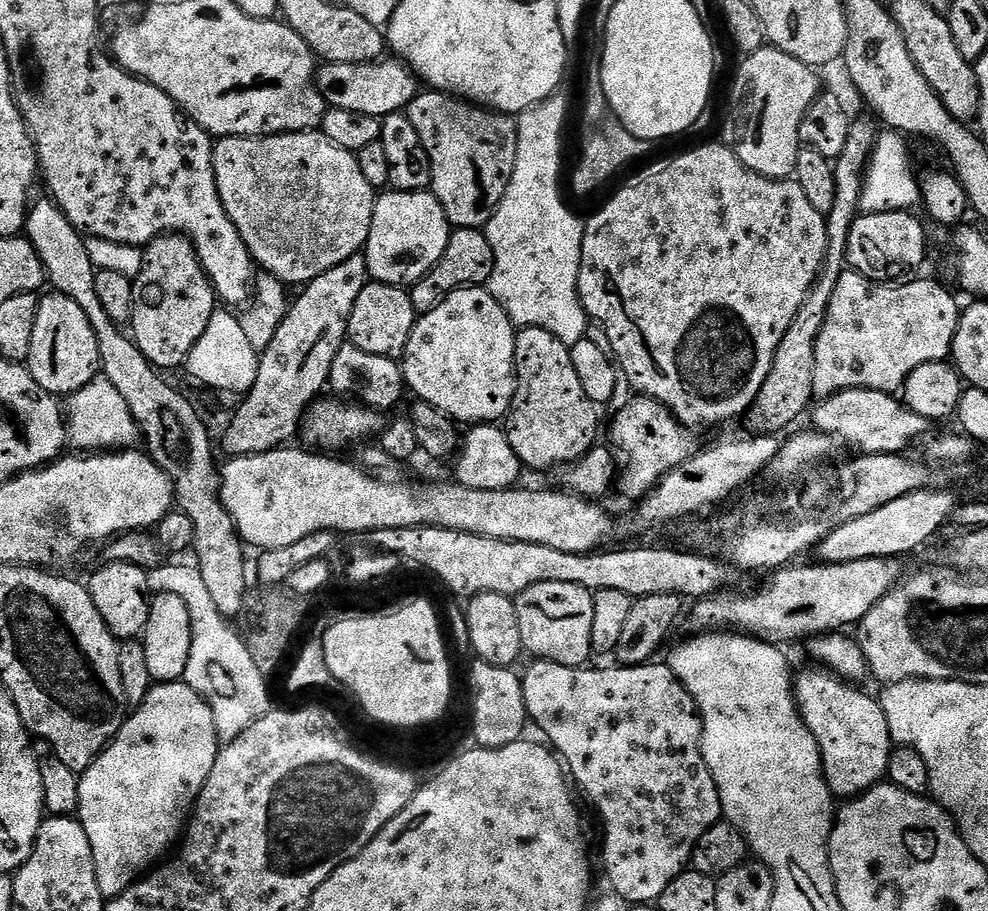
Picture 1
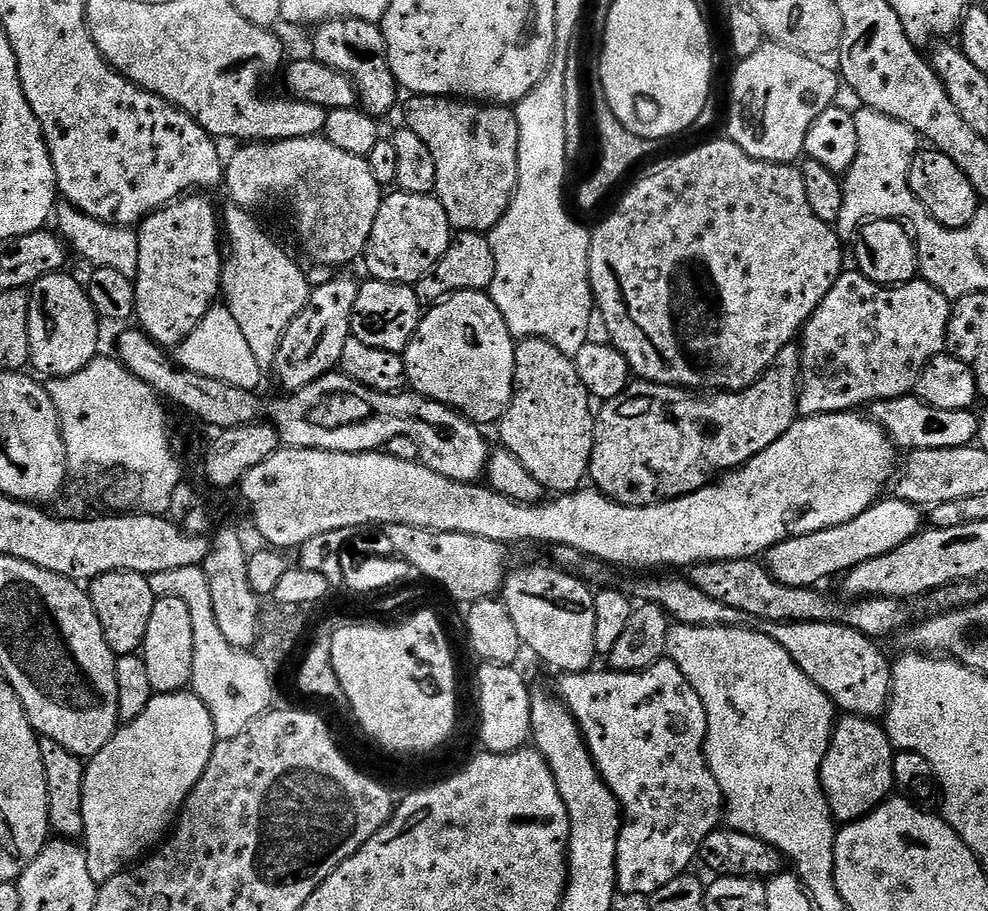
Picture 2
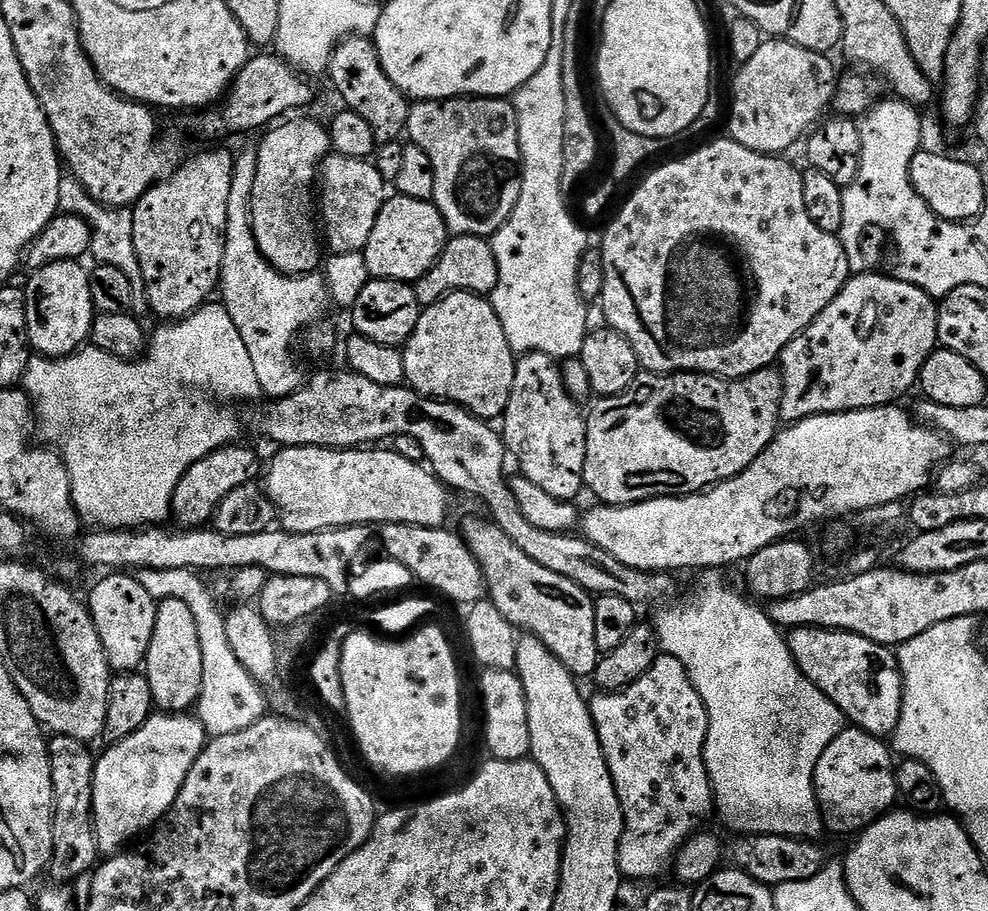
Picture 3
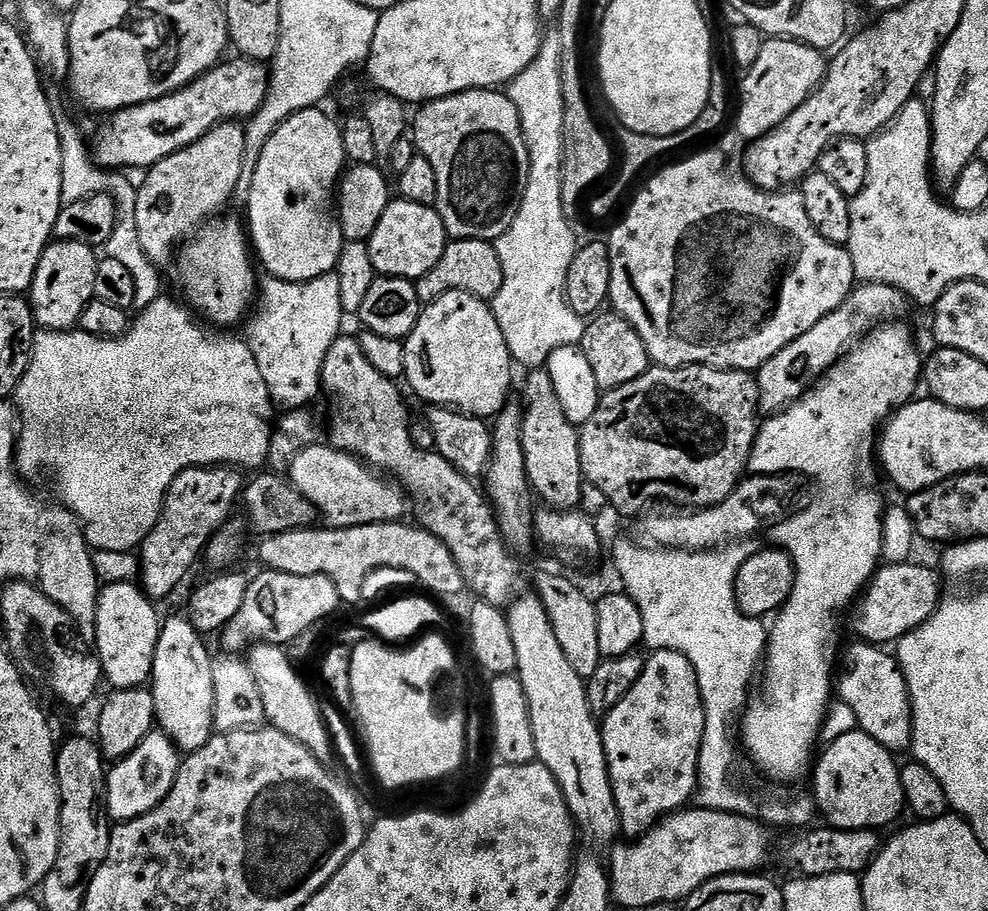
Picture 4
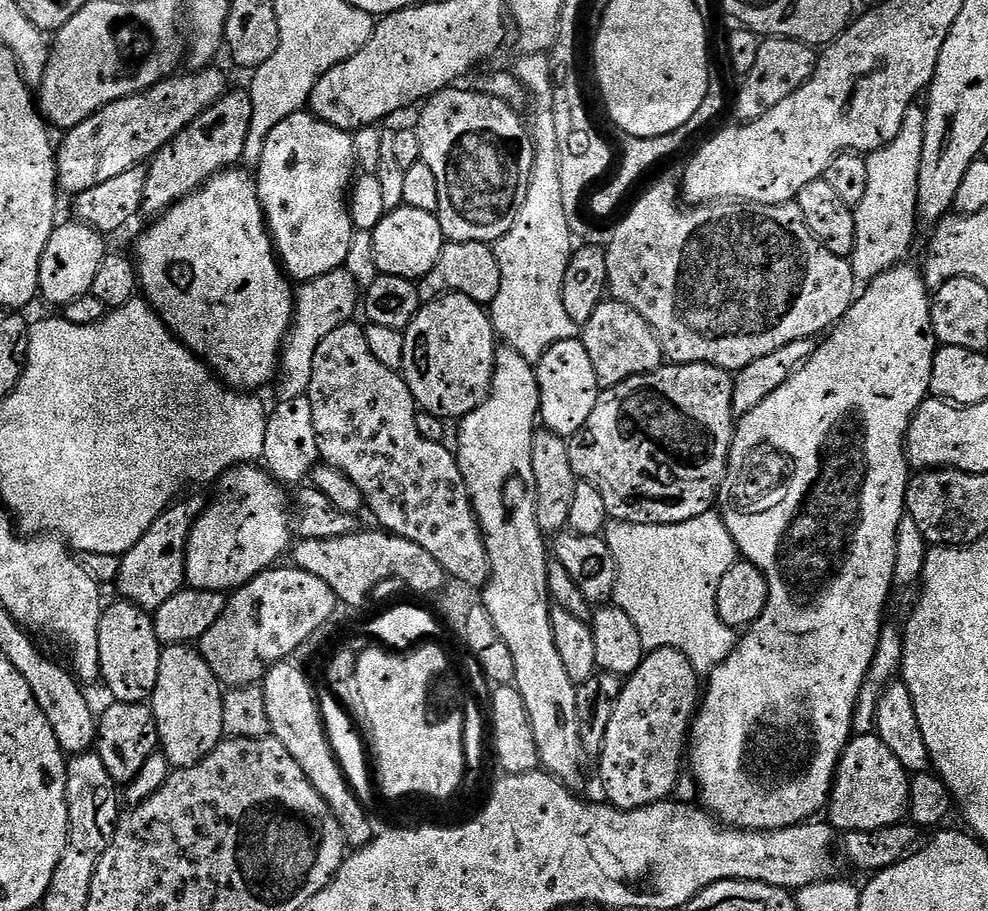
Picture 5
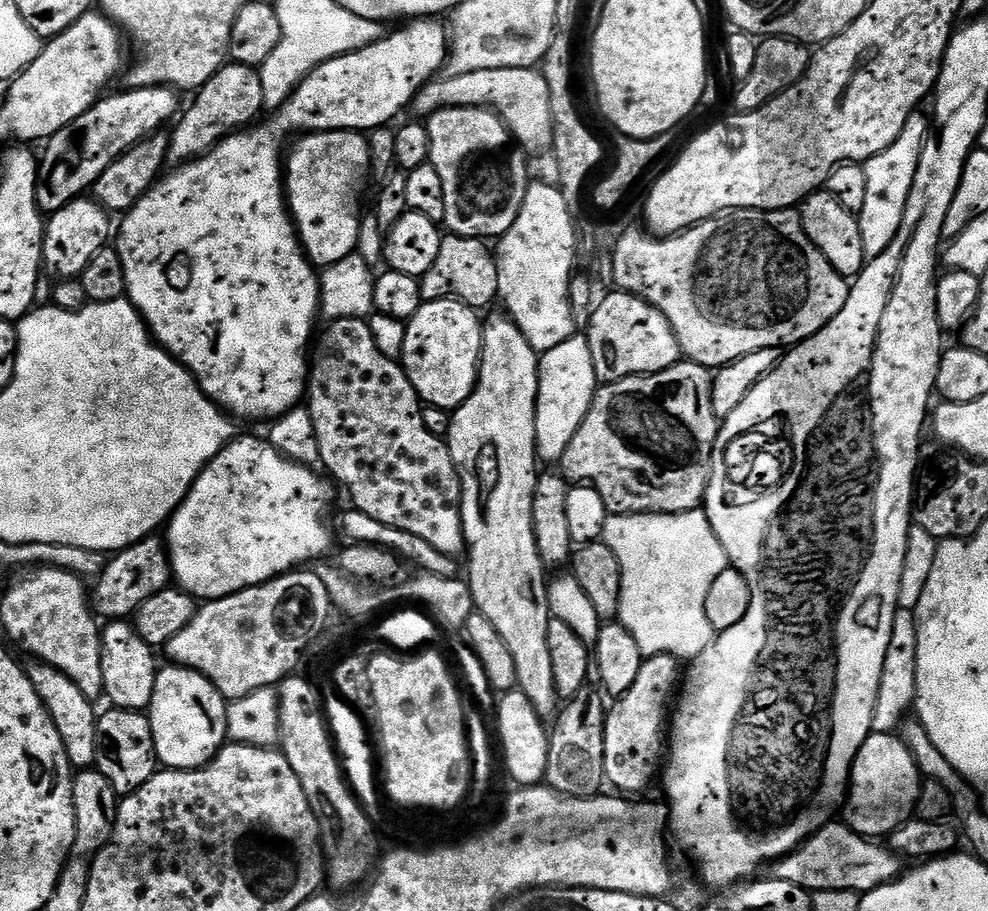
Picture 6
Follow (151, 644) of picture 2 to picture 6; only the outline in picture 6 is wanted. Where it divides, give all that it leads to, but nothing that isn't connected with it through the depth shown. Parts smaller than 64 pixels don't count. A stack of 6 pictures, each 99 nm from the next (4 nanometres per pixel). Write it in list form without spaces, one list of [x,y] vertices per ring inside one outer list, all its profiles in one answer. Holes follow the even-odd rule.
[[[167,667],[157,671],[154,694],[146,709],[154,734],[156,759],[165,769],[203,768],[218,755],[228,740],[229,701],[193,668]]]

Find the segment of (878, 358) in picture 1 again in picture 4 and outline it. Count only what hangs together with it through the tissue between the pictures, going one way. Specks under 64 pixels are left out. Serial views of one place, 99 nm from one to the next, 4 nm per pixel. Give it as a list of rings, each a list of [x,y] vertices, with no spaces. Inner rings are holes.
[[[865,284],[852,289],[838,310],[826,314],[818,326],[810,326],[806,334],[794,338],[774,358],[770,358],[755,373],[756,385],[760,391],[758,408],[761,413],[775,414],[784,411],[796,400],[801,400],[808,389],[838,363],[846,353],[852,351],[874,326],[893,318],[900,318],[904,312],[906,297],[903,292],[885,284]]]

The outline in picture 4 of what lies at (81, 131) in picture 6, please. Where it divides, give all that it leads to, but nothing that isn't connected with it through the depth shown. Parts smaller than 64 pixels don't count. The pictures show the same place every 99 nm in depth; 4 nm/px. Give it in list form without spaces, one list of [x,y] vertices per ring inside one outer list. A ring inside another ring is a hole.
[[[235,59],[215,64],[204,76],[168,96],[111,113],[96,141],[90,144],[96,164],[105,170],[147,170],[162,158],[198,142],[214,126],[247,121],[266,98],[270,68],[259,60]]]

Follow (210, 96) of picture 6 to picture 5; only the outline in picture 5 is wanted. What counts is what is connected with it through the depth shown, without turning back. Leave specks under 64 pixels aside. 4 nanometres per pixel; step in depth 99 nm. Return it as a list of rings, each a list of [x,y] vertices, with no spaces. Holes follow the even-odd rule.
[[[247,91],[225,92],[222,99],[214,102],[186,130],[182,130],[162,150],[158,150],[147,165],[146,188],[142,190],[141,213],[156,218],[168,211],[184,196],[197,192],[214,174],[225,168],[235,168],[244,159],[246,134],[250,134],[252,103]]]

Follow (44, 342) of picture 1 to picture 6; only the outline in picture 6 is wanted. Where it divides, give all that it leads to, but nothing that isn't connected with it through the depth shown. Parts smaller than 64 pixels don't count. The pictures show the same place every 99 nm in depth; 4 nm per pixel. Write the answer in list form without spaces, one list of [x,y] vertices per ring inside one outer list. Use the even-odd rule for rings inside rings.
[[[92,198],[72,200],[62,210],[51,213],[47,217],[44,230],[44,262],[43,267],[48,268],[60,280],[78,278],[86,270],[90,258],[98,254],[109,243],[114,232],[109,213],[102,205]]]

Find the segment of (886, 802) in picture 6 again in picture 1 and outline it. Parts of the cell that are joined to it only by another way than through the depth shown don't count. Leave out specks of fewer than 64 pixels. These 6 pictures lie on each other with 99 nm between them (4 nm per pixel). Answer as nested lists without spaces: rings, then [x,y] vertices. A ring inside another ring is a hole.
[[[814,666],[794,676],[796,707],[818,742],[828,788],[836,798],[861,796],[888,775],[894,747],[886,714],[875,695],[867,696],[860,686],[841,679],[823,667]]]

